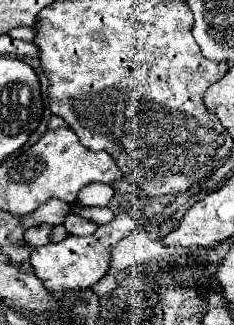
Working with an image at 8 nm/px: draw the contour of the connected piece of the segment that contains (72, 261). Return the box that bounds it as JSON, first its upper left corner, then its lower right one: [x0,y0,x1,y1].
[30,213,144,293]

